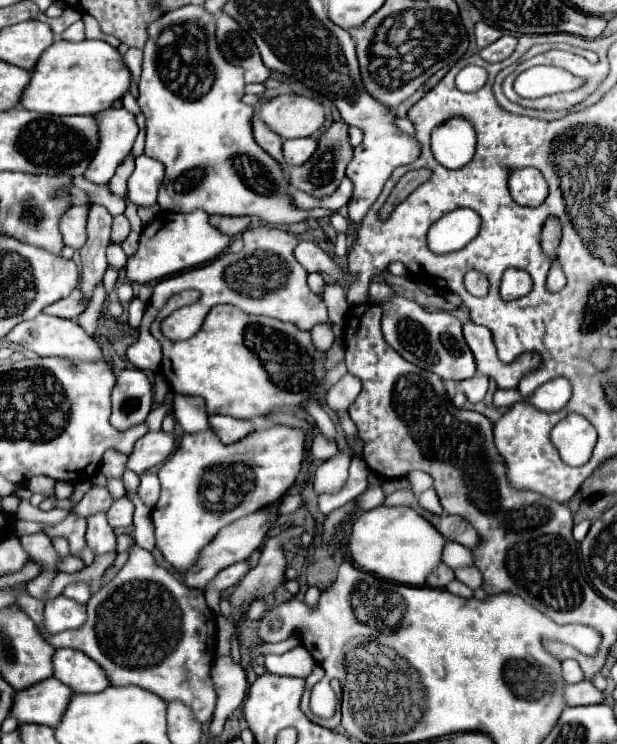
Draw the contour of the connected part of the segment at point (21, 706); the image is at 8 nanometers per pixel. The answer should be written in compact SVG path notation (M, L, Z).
M56 677L44 679L34 687L16 691L12 715L20 723L38 723L56 727L68 709L74 691Z

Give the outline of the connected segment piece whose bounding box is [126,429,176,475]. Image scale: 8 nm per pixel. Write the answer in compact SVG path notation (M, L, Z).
M150 431L142 439L136 441L134 453L128 459L128 469L136 471L138 475L148 471L154 465L166 461L166 457L176 449L176 435L166 431Z

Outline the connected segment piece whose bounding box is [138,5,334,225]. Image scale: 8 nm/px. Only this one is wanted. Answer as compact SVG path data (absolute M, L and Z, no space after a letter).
M184 5L180 9L168 11L164 15L160 15L156 21L152 21L148 25L148 41L144 45L144 63L142 63L142 77L140 77L140 97L138 97L138 105L146 117L146 155L158 159L160 163L164 163L166 167L166 177L164 183L160 187L160 209L162 211L176 211L176 213L188 213L192 209L204 209L210 215L216 213L224 213L224 215L250 215L250 217L260 217L262 221L270 223L270 225L282 225L282 223L298 223L304 221L308 217L330 217L334 211L330 209L312 209L312 211L300 211L296 207L292 207L290 203L290 195L288 195L288 175L280 169L280 165L254 141L252 135L252 119L254 119L254 111L250 105L242 103L244 97L244 69L236 67L232 63L228 63L224 59L224 55L220 53L218 41L216 41L216 17L212 13L208 13L202 5Z

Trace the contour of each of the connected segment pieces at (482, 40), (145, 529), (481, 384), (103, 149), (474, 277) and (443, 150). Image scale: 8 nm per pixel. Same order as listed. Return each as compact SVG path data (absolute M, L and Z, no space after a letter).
M476 23L476 43L478 43L478 49L484 49L486 45L494 43L496 39L500 39L506 31L504 29L496 29L488 23Z
M126 493L126 497L136 507L136 511L134 511L134 537L136 537L136 543L146 551L154 551L156 539L154 539L154 523L152 523L152 517L150 517L150 513L152 513L150 507L146 507L136 493Z
M476 375L472 379L464 379L462 383L458 383L458 389L462 389L468 397L468 401L478 403L484 399L486 391L488 391L488 377L484 375Z
M122 107L106 109L100 117L100 149L86 169L84 179L94 185L108 185L116 167L130 155L134 139L138 135L136 119Z
M468 271L466 277L464 277L464 285L466 285L468 293L478 295L478 297L488 293L488 279L478 271Z
M450 117L442 124L432 131L432 153L444 167L460 169L474 157L476 131L464 117Z

